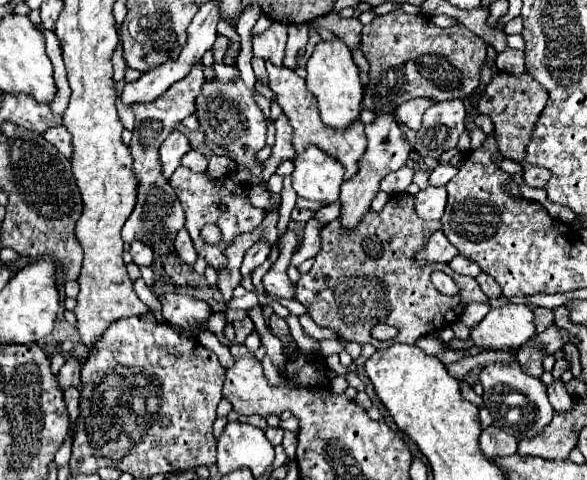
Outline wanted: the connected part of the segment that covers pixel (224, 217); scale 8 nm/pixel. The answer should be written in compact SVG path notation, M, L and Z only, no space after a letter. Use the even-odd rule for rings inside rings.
M178 166L176 172L170 178L170 184L186 212L186 230L190 232L190 238L194 242L194 248L198 252L200 258L204 258L210 266L214 266L216 270L220 266L226 264L226 256L224 256L224 248L232 242L232 238L238 232L246 232L246 230L254 230L262 218L264 218L264 210L250 206L250 202L246 200L244 194L244 186L238 186L236 182L230 180L230 176L222 176L218 180L210 180L206 174L196 174L184 166ZM216 202L224 202L226 204L226 212L218 210ZM204 224L216 224L222 232L222 238L218 244L208 244L204 242L204 238L200 236L200 230Z

